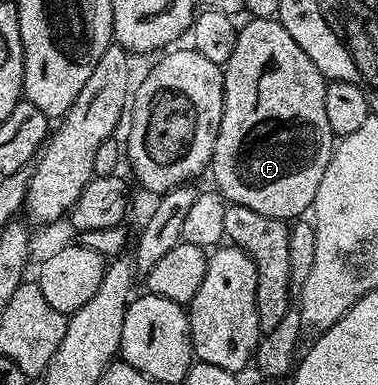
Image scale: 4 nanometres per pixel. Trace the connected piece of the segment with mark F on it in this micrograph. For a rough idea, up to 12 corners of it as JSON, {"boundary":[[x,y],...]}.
{"boundary":[[277,19],[224,65],[209,171],[293,222],[336,137],[328,81]]}

